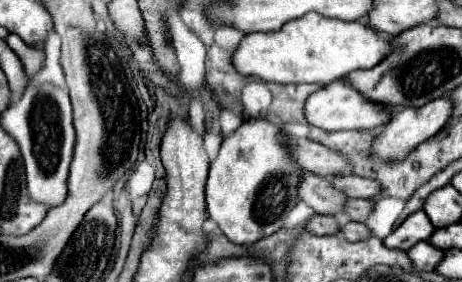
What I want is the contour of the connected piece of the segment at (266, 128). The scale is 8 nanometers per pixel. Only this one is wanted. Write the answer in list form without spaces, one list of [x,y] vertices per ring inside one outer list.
[[[264,117],[246,119],[230,137],[222,141],[220,153],[210,165],[206,211],[232,243],[250,245],[276,233],[290,209],[298,203],[298,183],[302,171],[278,139],[278,123]]]

